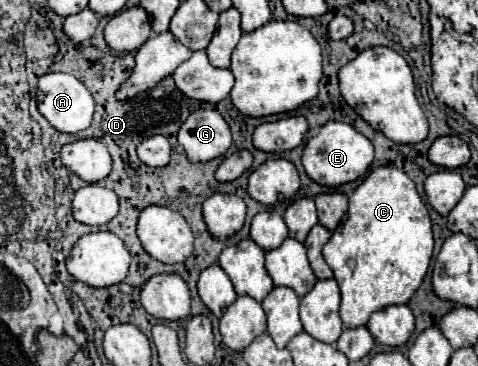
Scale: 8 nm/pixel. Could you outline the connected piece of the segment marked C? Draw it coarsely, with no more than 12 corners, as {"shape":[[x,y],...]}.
{"shape":[[375,168],[323,248],[345,328],[407,304],[433,256],[415,182]]}

